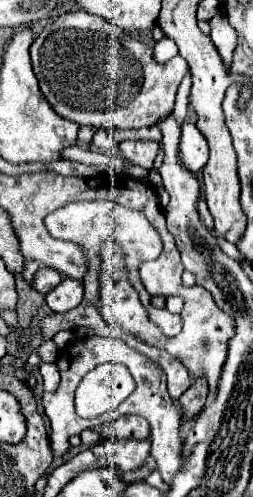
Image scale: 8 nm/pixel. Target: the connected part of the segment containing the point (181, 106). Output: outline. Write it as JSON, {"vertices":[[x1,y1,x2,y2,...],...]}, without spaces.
{"vertices":[[191,72,186,74,186,77,182,80,178,92,176,95,173,115,177,120,183,120,187,114,188,110,188,95,190,92,190,87,192,85]]}

